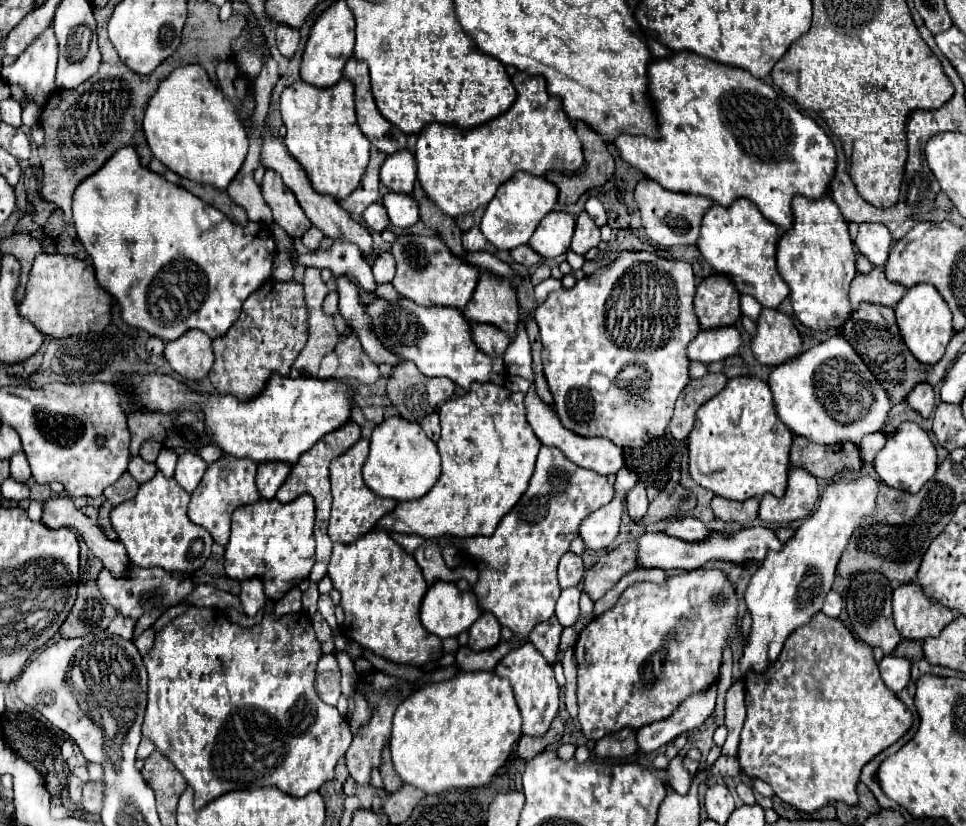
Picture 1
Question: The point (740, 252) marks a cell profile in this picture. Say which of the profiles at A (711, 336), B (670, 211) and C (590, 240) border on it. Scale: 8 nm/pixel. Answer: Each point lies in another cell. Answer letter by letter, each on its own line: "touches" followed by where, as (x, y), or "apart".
A: apart
B: touches (700, 223)
C: apart

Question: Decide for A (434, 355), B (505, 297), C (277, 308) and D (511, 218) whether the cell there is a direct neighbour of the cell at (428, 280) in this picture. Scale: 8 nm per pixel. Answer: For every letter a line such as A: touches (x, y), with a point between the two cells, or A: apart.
A: touches (431, 304)
B: touches (474, 291)
C: apart
D: apart

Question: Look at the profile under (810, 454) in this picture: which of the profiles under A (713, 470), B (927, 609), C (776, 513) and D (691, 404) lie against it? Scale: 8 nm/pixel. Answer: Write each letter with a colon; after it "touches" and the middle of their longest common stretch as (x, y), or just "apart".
A: touches (789, 452)
B: apart
C: touches (806, 470)
D: apart

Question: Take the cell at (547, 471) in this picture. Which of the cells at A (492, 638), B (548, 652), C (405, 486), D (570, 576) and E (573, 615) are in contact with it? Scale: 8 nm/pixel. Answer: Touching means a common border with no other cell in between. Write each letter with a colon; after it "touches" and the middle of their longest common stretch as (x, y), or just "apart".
A: touches (495, 617)
B: touches (540, 623)
C: apart
D: touches (557, 568)
E: touches (556, 601)

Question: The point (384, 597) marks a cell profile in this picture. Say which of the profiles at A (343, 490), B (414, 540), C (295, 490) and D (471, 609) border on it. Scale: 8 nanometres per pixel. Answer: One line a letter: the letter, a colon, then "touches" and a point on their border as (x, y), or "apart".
A: touches (356, 539)
B: touches (399, 544)
C: touches (329, 558)
D: touches (421, 622)

